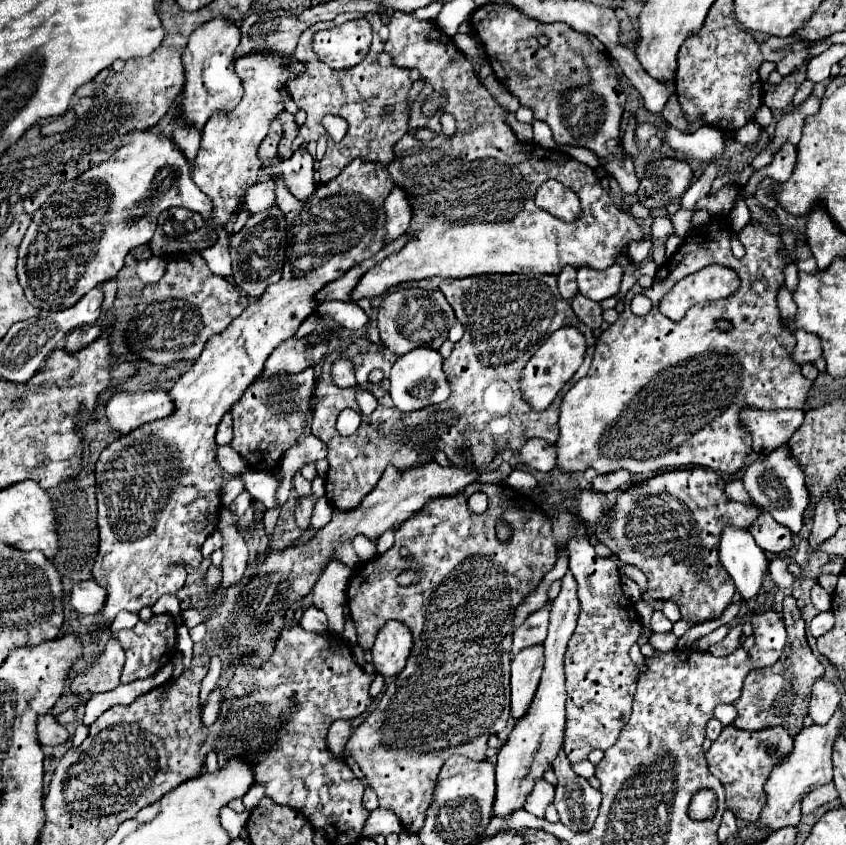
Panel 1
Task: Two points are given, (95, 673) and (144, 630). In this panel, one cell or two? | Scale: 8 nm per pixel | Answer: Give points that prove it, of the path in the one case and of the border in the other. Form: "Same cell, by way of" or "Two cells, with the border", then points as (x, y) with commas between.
Two cells, with the border (110, 635), (119, 641), (126, 653), (126, 661), (120, 678), (120, 684)

